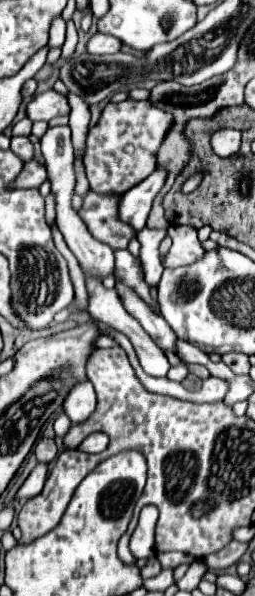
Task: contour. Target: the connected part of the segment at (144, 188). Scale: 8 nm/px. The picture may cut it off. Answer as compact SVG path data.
M156 169L150 177L146 177L146 181L138 183L134 189L126 191L120 197L118 217L120 217L120 221L128 223L136 233L146 225L150 205L152 205L154 197L158 195L158 191L162 189L164 177L166 177L166 171Z

